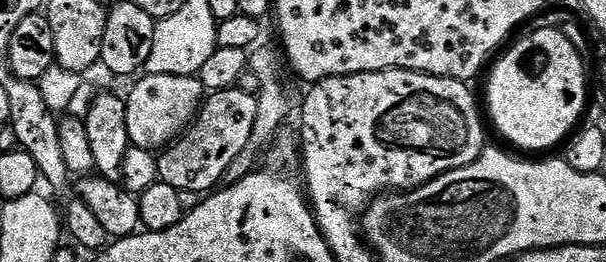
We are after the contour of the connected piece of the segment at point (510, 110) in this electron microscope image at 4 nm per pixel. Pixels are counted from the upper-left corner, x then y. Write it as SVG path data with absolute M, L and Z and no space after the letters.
M556 27L529 31L526 39L519 40L505 56L502 54L492 64L493 72L492 67L488 72L489 115L502 137L517 147L545 151L561 138L564 140L582 122L585 63L565 33Z

